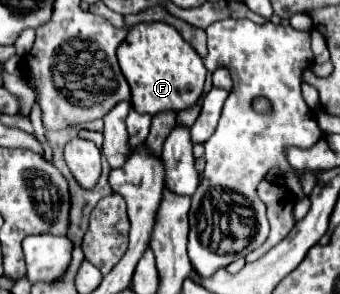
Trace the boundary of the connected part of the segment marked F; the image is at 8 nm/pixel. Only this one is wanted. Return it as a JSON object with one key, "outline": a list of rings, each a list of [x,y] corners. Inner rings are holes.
{"outline":[[[164,22],[138,24],[130,28],[124,44],[118,48],[118,62],[132,90],[132,108],[140,114],[156,116],[160,112],[180,112],[196,104],[204,90],[206,68],[194,48]]]}

